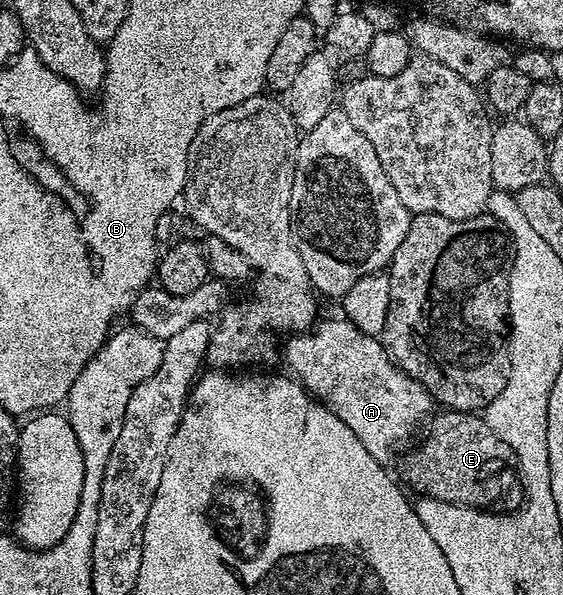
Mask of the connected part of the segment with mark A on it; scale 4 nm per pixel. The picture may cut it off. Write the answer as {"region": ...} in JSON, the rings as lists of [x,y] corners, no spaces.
{"region":[[[321,319],[311,331],[291,335],[284,346],[284,360],[288,363],[287,371],[302,385],[305,392],[319,400],[350,430],[354,430],[354,438],[370,450],[370,454],[378,463],[391,465],[391,460],[399,454],[400,448],[409,447],[408,439],[416,432],[416,427],[429,419],[434,408],[432,395],[414,378],[410,378],[386,354],[383,344],[374,336],[362,334],[349,320]]]}

